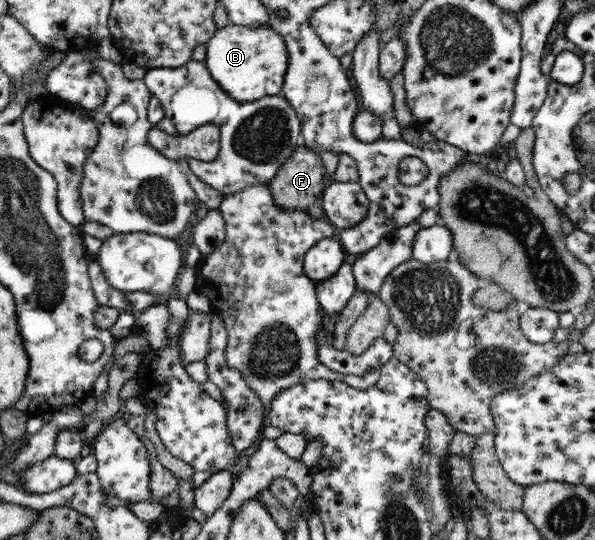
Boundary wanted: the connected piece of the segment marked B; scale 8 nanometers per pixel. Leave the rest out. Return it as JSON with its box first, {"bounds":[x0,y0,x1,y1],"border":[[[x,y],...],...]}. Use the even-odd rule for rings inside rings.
{"bounds":[206,24,288,103],"border":[[[230,24],[217,29],[208,40],[206,56],[211,77],[234,100],[250,103],[267,96],[281,95],[283,80],[288,68],[288,51],[283,36],[271,25],[240,26]]]}

